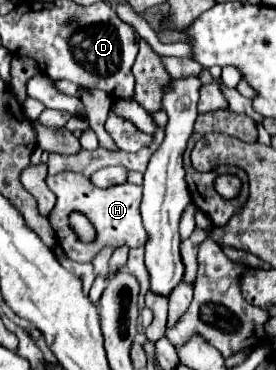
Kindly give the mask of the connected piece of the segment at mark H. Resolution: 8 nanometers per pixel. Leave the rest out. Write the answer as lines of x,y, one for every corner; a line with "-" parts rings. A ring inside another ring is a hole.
68,170
48,176
46,182
48,182
50,190
56,194
56,206
52,208
48,220
56,232
56,242
66,250
70,260
92,262
94,256
106,246
138,248
138,246
146,244
146,230
142,228
142,218
138,216
142,186
120,184
120,186
112,186
112,188
104,190
104,188
96,188
84,174
68,172
-
70,212
82,212
94,224
96,240
92,240
90,244
84,244
78,240
78,236
74,236
74,230
70,228

